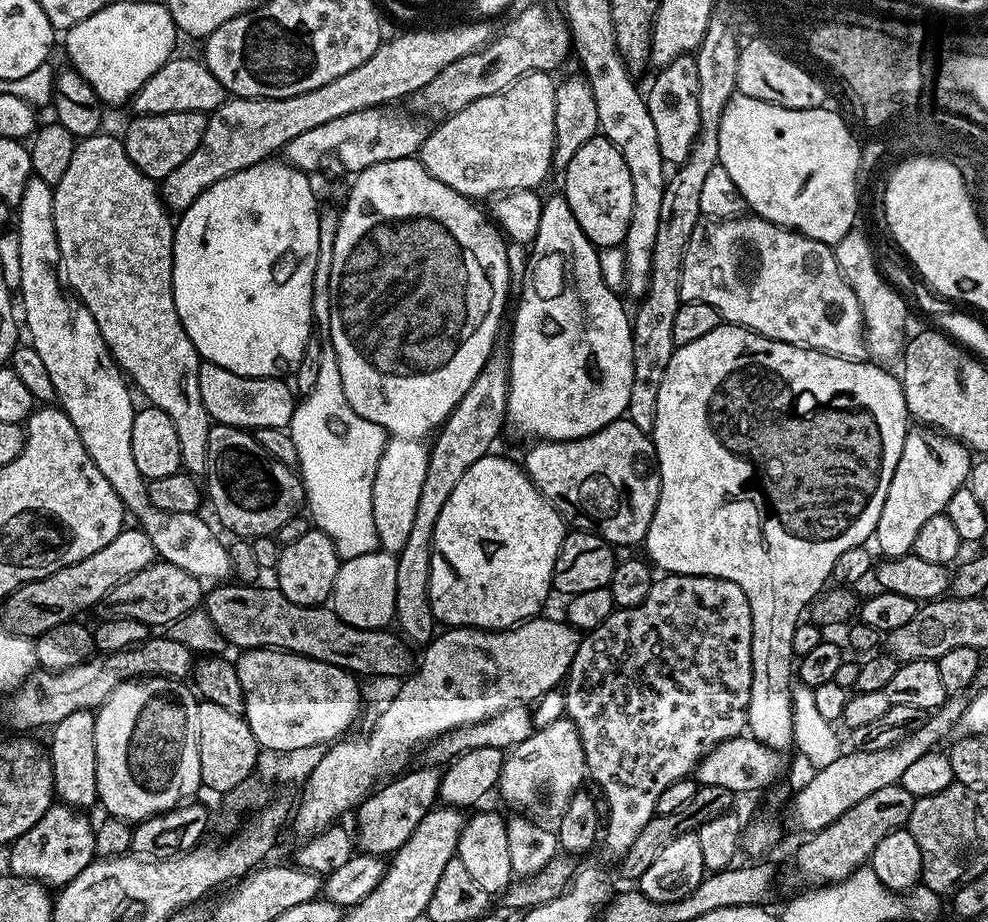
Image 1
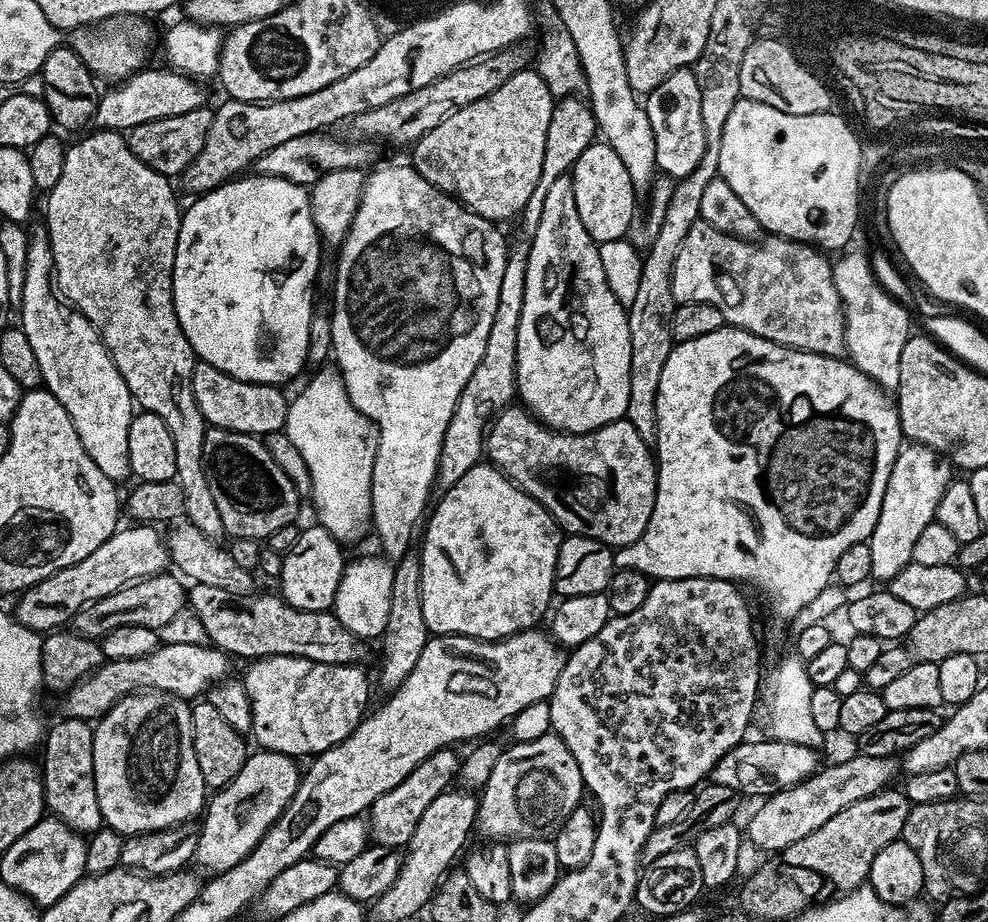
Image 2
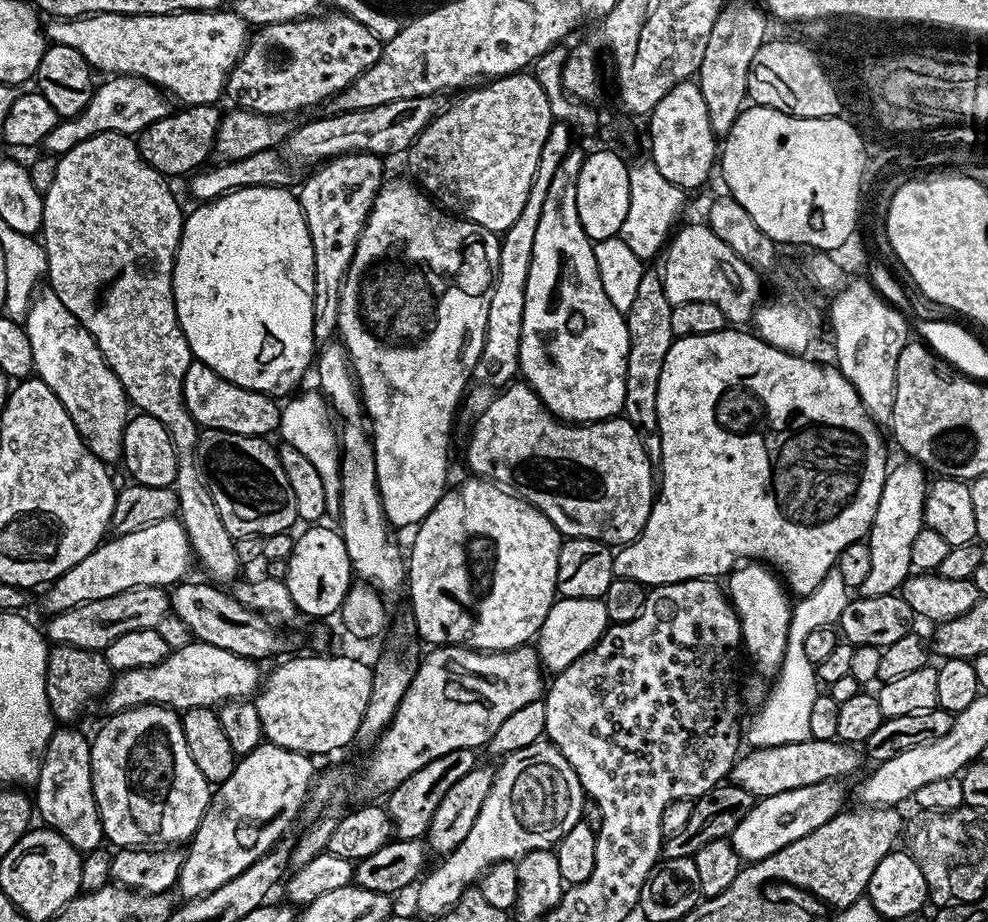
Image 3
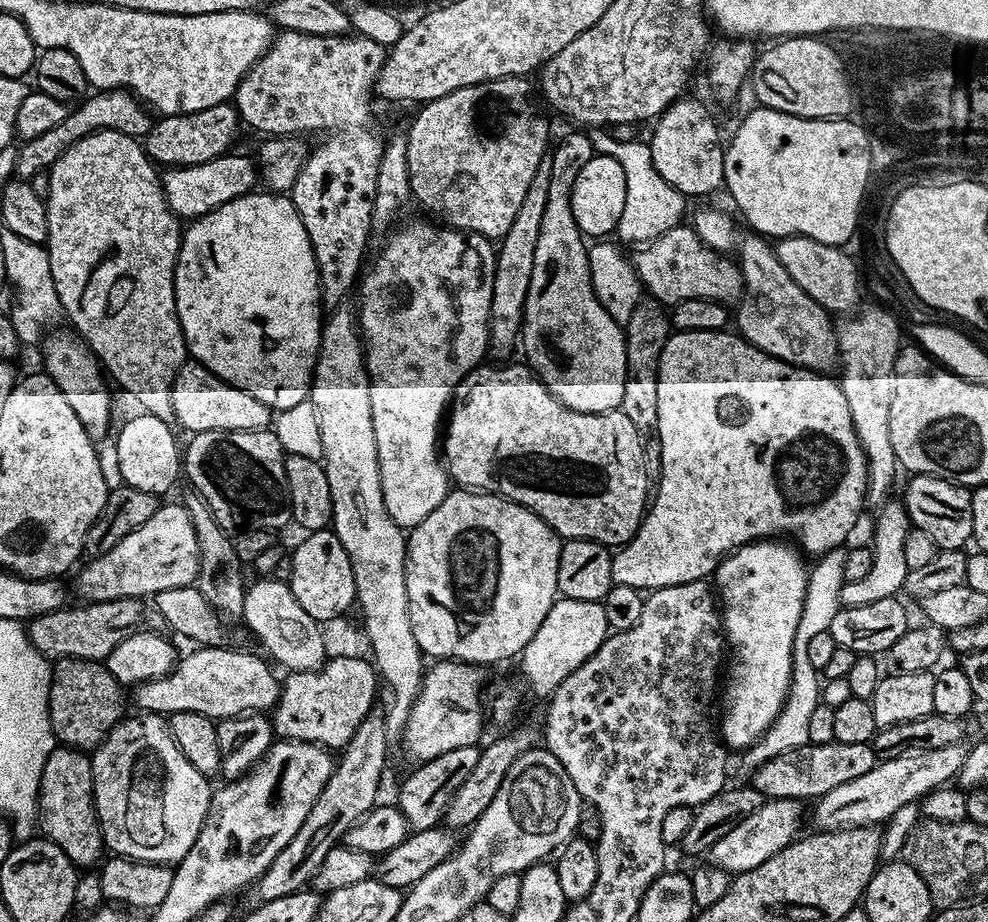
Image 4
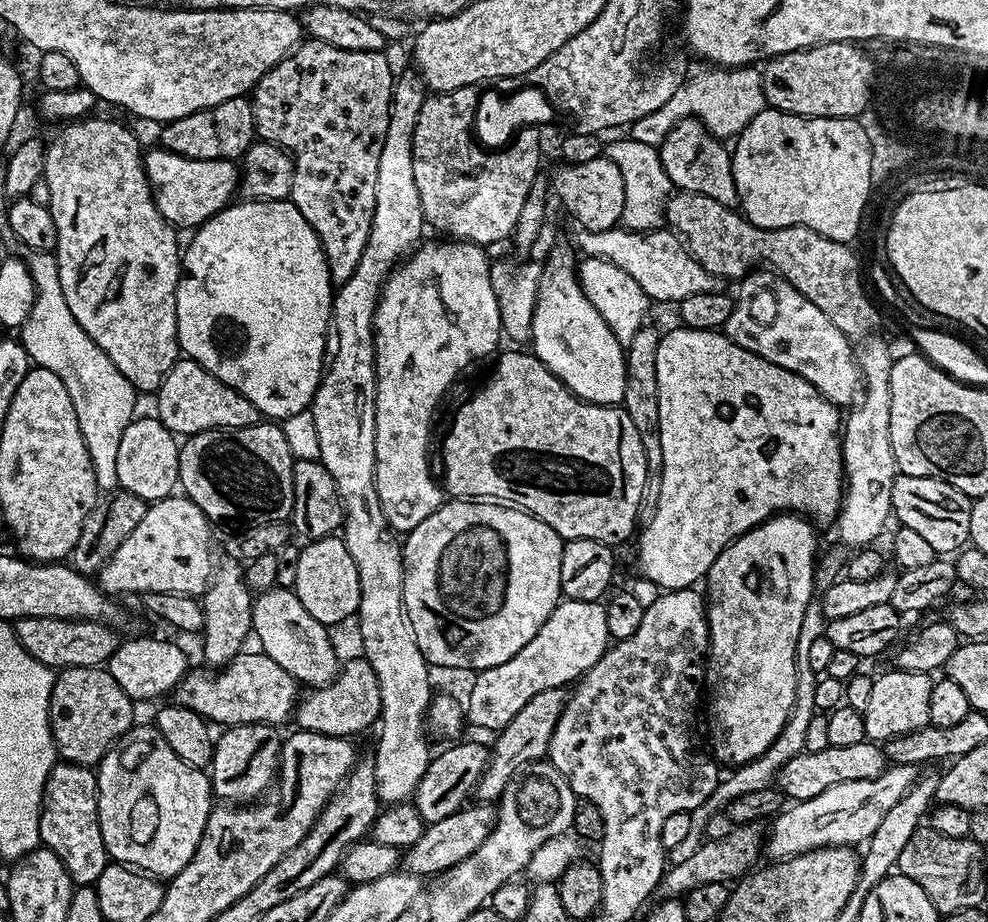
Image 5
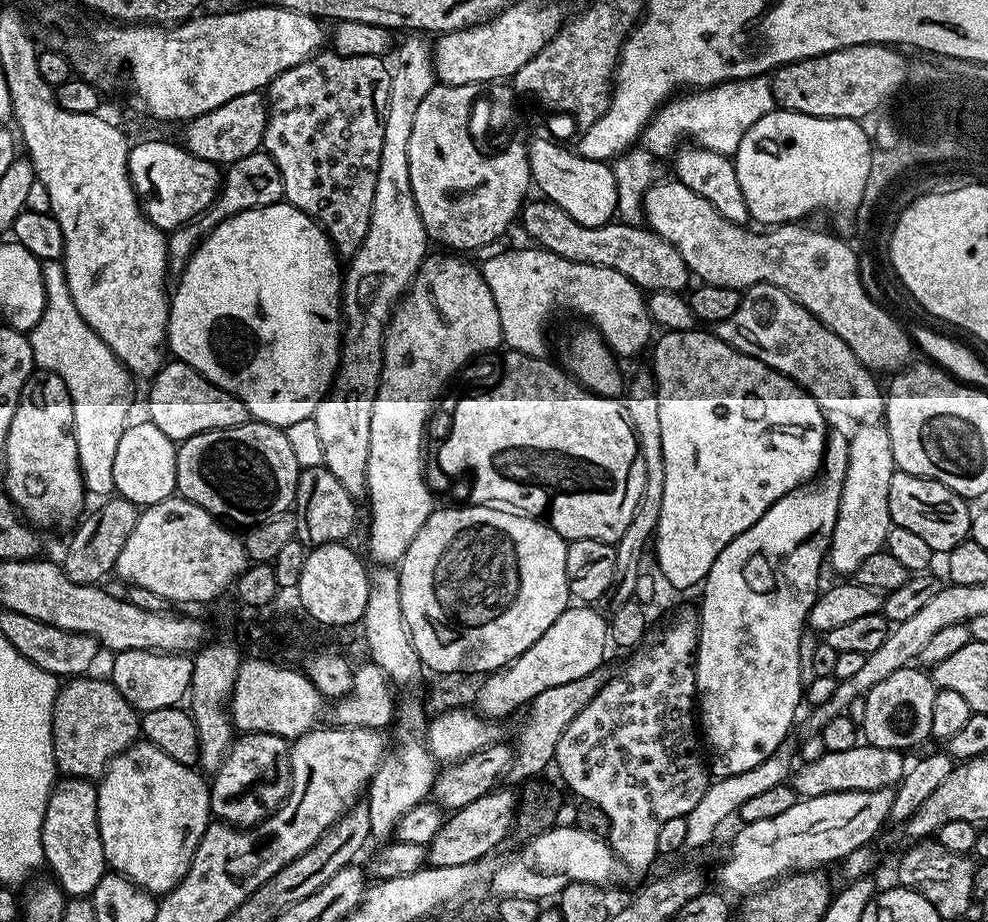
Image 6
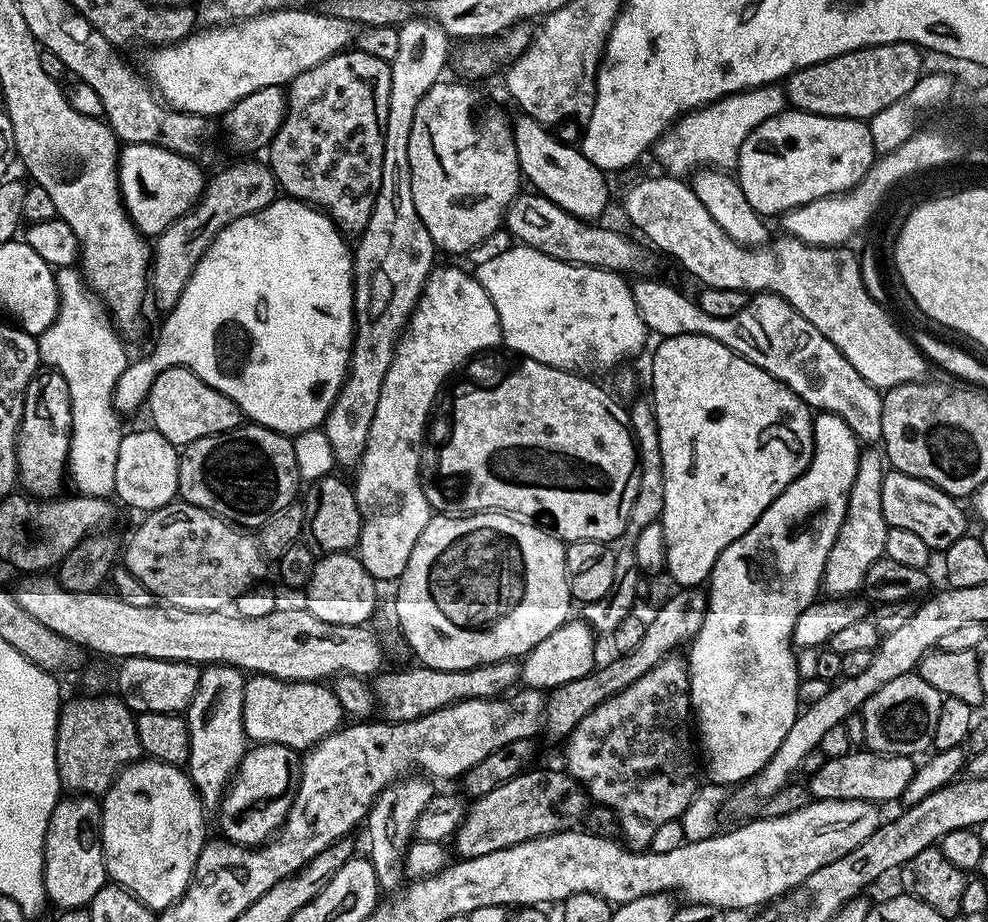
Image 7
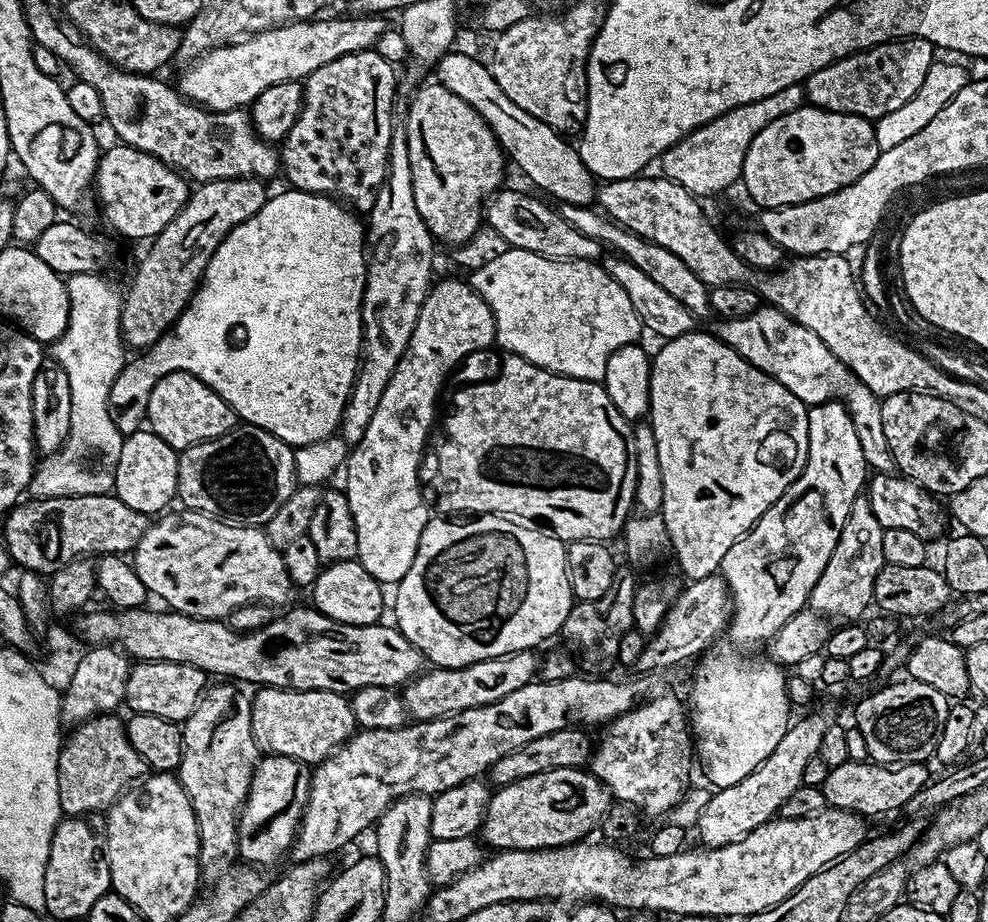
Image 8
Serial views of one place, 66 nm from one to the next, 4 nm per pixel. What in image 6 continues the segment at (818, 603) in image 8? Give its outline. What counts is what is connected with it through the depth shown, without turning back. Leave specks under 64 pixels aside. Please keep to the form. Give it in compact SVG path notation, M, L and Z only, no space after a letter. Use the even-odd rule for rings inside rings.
M883 423L861 424L856 433L848 436L850 462L842 482L842 498L838 502L838 518L834 522L832 545L828 548L827 563L836 572L854 574L870 554L887 545L888 532L893 528L890 518L890 478L898 471L890 450L888 430Z

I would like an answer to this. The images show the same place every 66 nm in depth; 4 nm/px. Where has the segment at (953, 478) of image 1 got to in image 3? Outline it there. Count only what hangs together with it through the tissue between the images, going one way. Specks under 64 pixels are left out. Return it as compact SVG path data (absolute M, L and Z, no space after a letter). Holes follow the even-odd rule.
M903 462L889 467L888 477L882 486L882 498L878 498L878 510L874 510L874 522L866 543L870 546L870 574L858 589L862 596L893 594L903 589L904 581L913 571L910 562L910 546L924 527L924 499L928 493L929 477L926 469L915 462Z

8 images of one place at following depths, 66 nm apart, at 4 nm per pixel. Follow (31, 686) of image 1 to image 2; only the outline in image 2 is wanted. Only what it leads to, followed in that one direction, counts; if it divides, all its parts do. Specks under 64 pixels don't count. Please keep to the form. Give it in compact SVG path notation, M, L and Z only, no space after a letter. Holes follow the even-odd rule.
M161 643L142 658L105 660L85 680L80 680L64 696L63 715L70 720L99 721L114 705L135 692L169 692L185 698L200 698L218 681L229 675L229 657L215 646L170 645Z

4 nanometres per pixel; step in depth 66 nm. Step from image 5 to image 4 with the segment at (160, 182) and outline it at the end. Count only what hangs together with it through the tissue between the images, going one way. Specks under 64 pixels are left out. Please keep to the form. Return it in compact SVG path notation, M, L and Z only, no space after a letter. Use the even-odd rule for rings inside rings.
M225 154L210 162L202 162L198 166L168 168L163 173L164 197L168 199L170 210L177 218L191 222L197 216L210 214L218 210L218 206L226 206L226 202L244 196L257 187L257 161L253 157L251 160L248 156L232 155Z

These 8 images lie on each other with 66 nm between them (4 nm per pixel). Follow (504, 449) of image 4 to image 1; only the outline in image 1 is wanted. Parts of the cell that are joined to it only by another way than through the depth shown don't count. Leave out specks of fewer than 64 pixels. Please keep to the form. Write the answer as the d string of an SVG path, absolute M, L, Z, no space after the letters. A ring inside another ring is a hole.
M621 418L581 440L542 440L533 445L522 459L523 470L536 489L554 506L554 510L558 510L565 525L581 532L594 532L613 546L639 545L643 541L660 497L656 449L649 433L638 430L632 420Z

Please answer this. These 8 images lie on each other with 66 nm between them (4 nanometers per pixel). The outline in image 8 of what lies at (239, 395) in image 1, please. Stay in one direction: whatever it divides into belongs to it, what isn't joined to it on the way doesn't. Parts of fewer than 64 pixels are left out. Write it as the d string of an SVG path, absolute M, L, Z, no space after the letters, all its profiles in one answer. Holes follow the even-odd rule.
M175 372L166 374L166 378L157 382L154 390L150 390L146 424L151 432L162 438L162 442L183 450L226 434L237 427L238 417L234 409L217 392L210 390L206 382L185 372Z

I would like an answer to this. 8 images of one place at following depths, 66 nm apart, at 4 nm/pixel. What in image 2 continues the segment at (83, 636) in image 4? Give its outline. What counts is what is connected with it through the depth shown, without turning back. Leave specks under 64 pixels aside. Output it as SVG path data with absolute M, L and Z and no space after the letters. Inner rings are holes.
M168 570L144 580L135 580L133 584L119 588L114 594L106 594L106 598L98 598L93 604L78 610L76 617L70 621L71 627L92 640L110 634L110 630L118 630L118 626L146 626L159 630L186 608L186 588L180 583L181 577Z

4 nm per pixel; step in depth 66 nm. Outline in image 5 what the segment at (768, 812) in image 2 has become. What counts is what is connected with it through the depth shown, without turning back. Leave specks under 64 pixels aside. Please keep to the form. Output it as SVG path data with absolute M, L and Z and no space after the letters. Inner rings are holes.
M759 823L741 824L728 830L732 832L718 837L717 840L705 839L700 848L694 850L694 854L690 854L690 858L677 859L676 865L673 868L671 865L665 871L664 877L660 880L659 895L664 898L683 898L688 895L690 890L694 890L698 886L723 884L733 878L743 877L757 863L755 860L759 858L760 852L762 856L760 828Z

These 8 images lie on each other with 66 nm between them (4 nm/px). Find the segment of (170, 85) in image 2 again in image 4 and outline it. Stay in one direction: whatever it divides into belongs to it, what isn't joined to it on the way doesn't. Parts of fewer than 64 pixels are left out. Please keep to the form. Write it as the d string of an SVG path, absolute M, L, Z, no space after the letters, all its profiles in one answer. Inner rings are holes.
M122 88L97 91L79 101L69 111L68 116L62 118L62 122L58 122L58 126L46 130L46 134L38 134L38 138L30 138L19 145L21 148L20 153L16 156L15 175L21 180L29 181L39 172L48 172L55 160L70 146L74 146L74 142L95 132L114 130L127 136L143 138L147 136L148 129L152 127L153 123L153 117L144 101L132 95L131 92Z

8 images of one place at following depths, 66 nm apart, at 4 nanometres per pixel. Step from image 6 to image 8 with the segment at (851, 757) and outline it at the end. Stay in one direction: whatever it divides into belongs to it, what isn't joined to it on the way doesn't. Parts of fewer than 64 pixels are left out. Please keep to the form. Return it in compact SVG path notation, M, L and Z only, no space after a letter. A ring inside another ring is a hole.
M871 759L867 760L850 760L842 762L842 766L834 766L828 769L826 774L826 782L822 786L824 789L824 797L829 808L837 808L838 810L846 810L847 812L856 812L859 816L871 818L871 816L884 816L887 812L903 809L906 802L910 802L910 798L914 798L914 794L918 794L918 790L922 790L922 786L926 786L930 779L928 773L929 765L923 764L901 764L899 766L889 766L886 764L877 764Z

